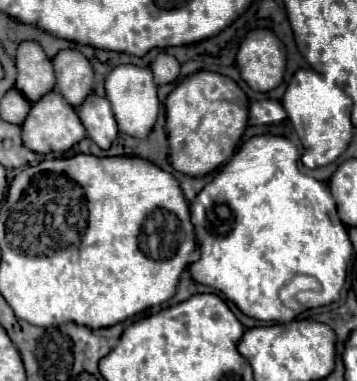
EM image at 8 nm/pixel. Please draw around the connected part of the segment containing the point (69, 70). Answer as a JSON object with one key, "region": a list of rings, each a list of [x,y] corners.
{"region":[[[60,50],[54,58],[56,72],[56,90],[70,102],[72,106],[80,106],[86,94],[92,92],[94,72],[88,58],[78,50]]]}

